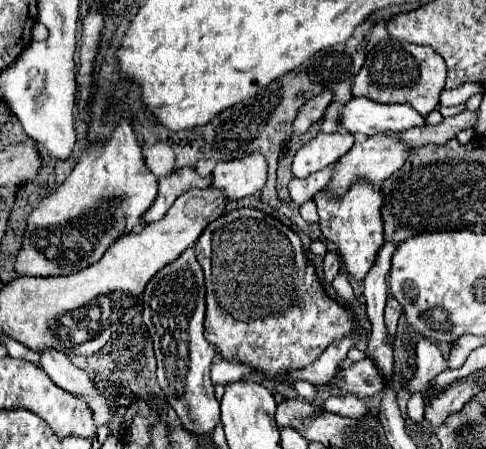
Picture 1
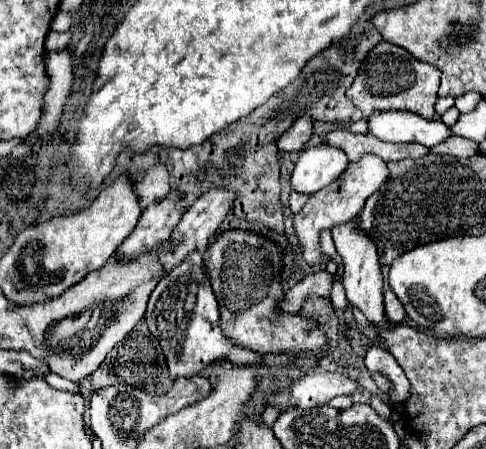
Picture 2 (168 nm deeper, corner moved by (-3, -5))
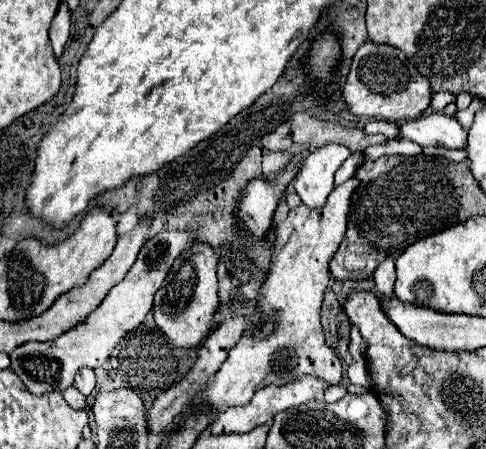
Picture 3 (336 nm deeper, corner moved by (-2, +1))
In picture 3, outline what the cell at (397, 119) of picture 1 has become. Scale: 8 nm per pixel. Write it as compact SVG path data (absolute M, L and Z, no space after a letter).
M442 112L424 114L418 120L400 122L400 138L412 140L420 146L442 146L442 148L466 148L468 132L460 122Z

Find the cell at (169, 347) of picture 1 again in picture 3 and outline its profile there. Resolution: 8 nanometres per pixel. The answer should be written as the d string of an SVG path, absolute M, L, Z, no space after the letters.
M194 242L174 260L174 266L168 272L162 288L154 296L154 320L178 348L196 348L210 330L210 322L218 310L216 264L218 258L212 246Z

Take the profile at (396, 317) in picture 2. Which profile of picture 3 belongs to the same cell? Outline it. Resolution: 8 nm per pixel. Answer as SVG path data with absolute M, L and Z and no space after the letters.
M388 258L374 272L376 292L382 296L390 296L390 292L394 288L394 280L396 280L396 266L394 266L394 260Z

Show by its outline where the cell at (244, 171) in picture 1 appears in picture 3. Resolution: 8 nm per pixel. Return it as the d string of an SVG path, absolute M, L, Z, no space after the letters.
M174 230L174 232L156 234L152 240L148 240L142 246L134 266L128 270L124 280L110 290L110 294L102 300L102 304L94 312L90 312L90 316L86 316L86 320L76 324L70 332L58 336L58 340L30 342L30 344L18 346L10 354L10 360L12 360L10 368L20 376L26 388L30 388L30 392L34 392L36 396L52 392L54 388L58 388L58 392L64 392L66 388L74 384L74 376L78 370L100 368L104 362L110 360L114 346L118 346L118 342L128 332L134 332L144 322L146 314L152 310L154 292L158 292L158 288L162 286L176 256L188 246L192 246L190 230Z

